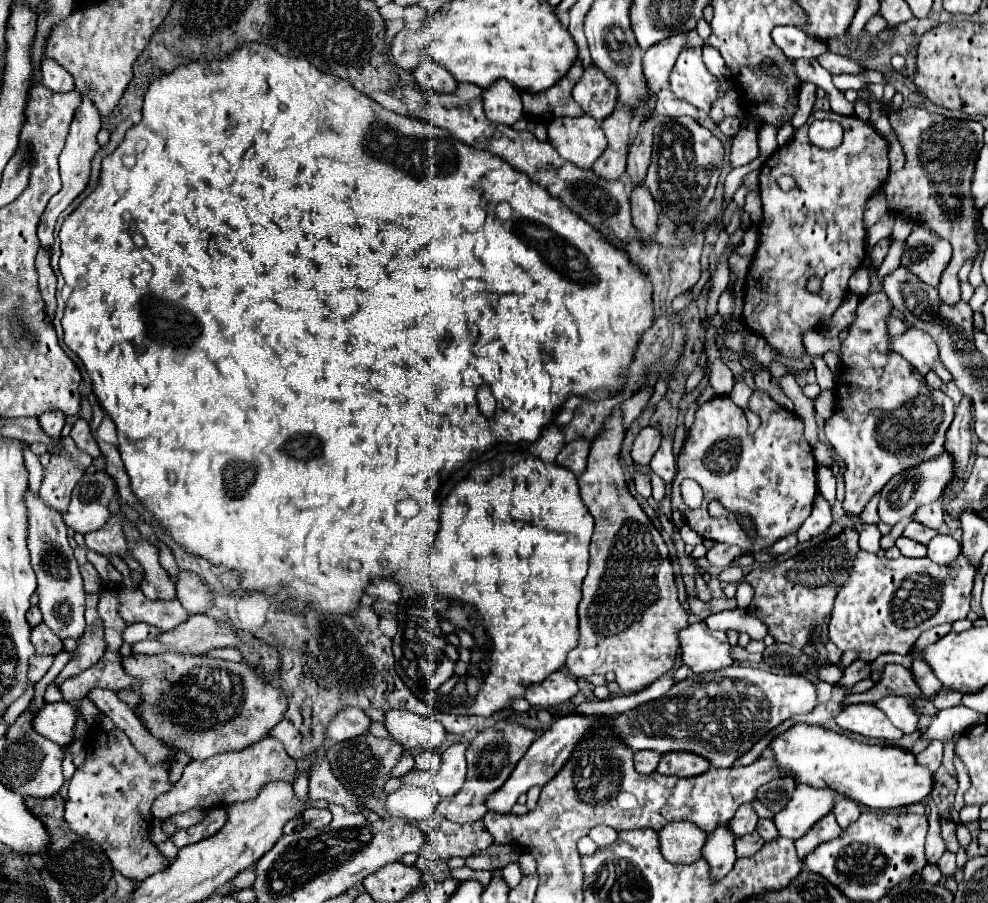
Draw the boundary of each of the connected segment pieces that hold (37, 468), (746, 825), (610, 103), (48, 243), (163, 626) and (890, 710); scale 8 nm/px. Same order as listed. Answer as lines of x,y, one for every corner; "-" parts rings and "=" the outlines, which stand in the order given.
25,444
24,458
25,466
29,472
29,488
34,494
38,494
42,484
44,468
38,456
31,452
28,444
=
741,804
733,816
733,820
729,822
729,832
733,836
743,836
743,834
749,834
755,830
757,826
757,814
755,810
751,808
751,804
=
589,66
583,72
579,84
573,88
573,100
583,108
587,116
603,122
615,110
617,88
599,68
=
81,96
81,104
75,112
75,118
71,122
71,130
69,130
69,136
67,136
67,144
65,144
65,150
61,152
59,156
59,170
61,170
61,180
63,180
63,188
51,198
47,210
43,212
41,216
41,224
39,224
39,240
41,240
41,246
51,250
53,246
53,228
55,228
55,222
59,218
59,214
85,190
87,182
89,182
89,174
91,174
91,160
95,156
95,152
99,150
99,144
95,140
97,132
101,130
101,118
99,118
99,110
95,108
95,104
91,104
91,98
89,96
=
117,590
117,596
121,600
119,614
127,624
145,622
161,632
169,632
171,628
179,626
183,620
187,620
189,612
179,604
179,600
157,600
151,602
143,596
141,590
=
885,696
883,700
875,702
875,706
877,706
879,710
883,710
883,712
887,714
887,718
889,718
899,730
903,730
905,734
915,732
915,728
917,728
917,716
915,716
915,712
909,708
909,704
907,704
905,698

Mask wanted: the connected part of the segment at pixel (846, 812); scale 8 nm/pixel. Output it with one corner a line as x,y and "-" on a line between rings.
841,798
841,800
835,802
835,806
833,806
833,814
835,814
835,818
837,818
837,824
839,824
841,828
847,828
851,822
855,822
855,820
859,818
861,808
859,808
859,804
857,804
855,800
851,800
851,798

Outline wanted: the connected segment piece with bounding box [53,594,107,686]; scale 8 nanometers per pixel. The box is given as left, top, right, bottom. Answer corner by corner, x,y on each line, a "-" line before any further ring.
97,594
87,596
87,610
85,610
87,628
85,628
85,634
77,642
75,658
69,660
69,664
53,680
55,686
61,686
65,680
69,680
69,678
77,676
79,672
85,672
87,668
97,664
97,660
101,660
101,656
107,648
105,642
103,642
103,620
99,620
99,614
97,614
97,600
99,600

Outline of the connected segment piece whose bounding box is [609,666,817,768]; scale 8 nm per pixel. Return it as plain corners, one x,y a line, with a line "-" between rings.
729,666
687,678
675,684
661,698
647,702
639,708
633,708
623,714
611,714
609,724
613,732
619,734
619,738
633,750
657,750
661,754
669,750
687,750
707,758
715,768
729,768
737,756
745,754
771,728
791,718
793,714
811,712
815,706
817,706
817,684
811,682
807,676
801,674
777,676
751,666

